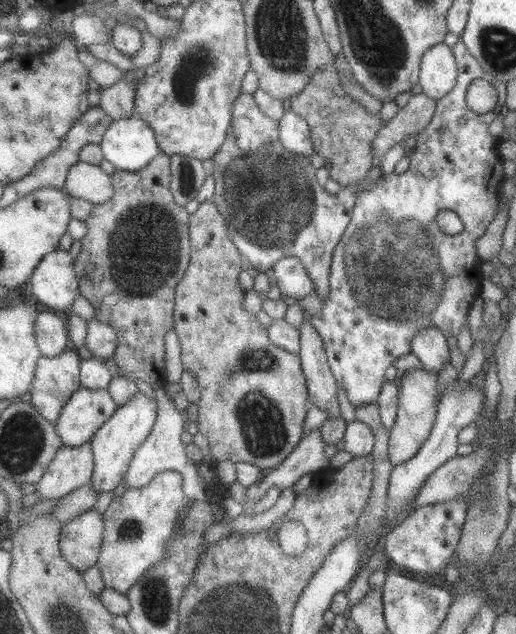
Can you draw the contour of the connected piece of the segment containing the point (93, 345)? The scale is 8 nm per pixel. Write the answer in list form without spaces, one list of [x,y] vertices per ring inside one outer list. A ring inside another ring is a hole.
[[[93,319],[89,322],[87,348],[95,357],[102,359],[116,358],[119,337],[116,329],[109,324]]]

